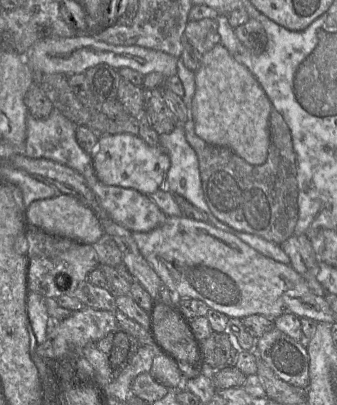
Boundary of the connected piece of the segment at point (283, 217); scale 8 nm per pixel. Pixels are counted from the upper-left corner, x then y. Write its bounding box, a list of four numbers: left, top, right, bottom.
[183,108,298,245]

